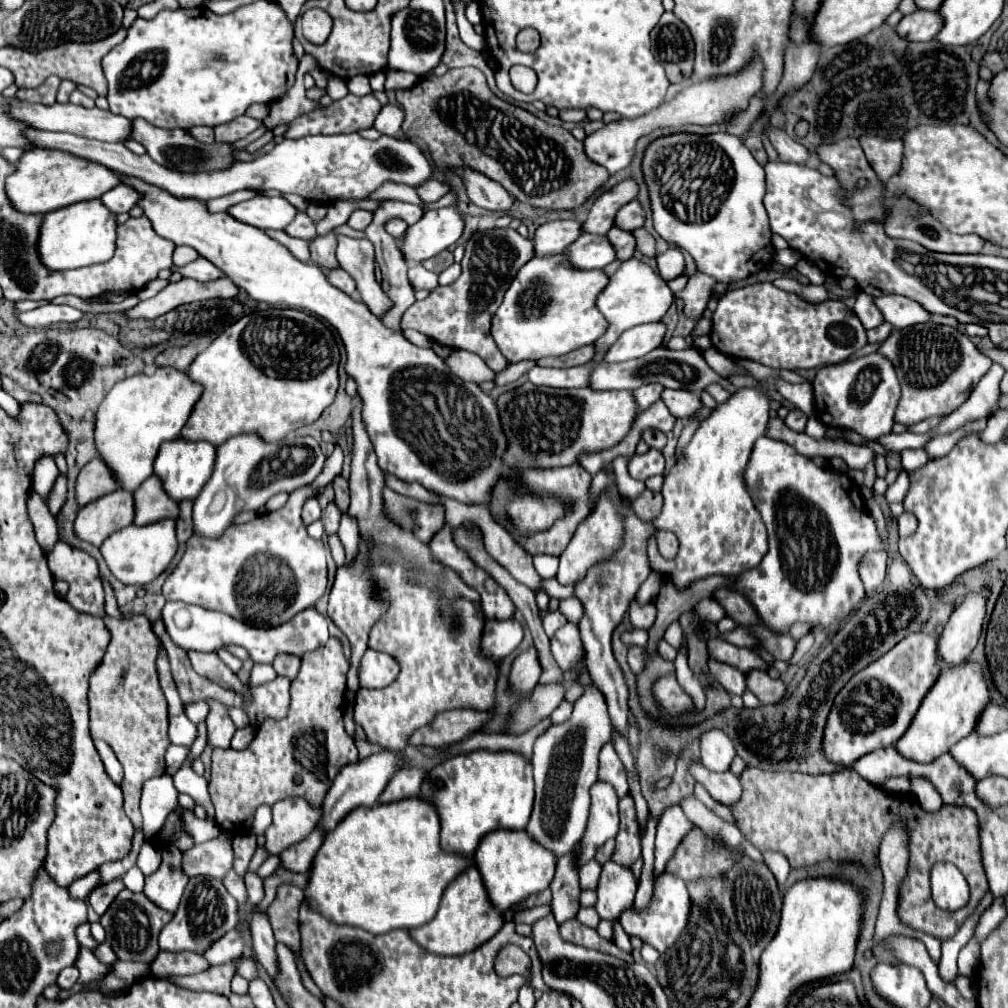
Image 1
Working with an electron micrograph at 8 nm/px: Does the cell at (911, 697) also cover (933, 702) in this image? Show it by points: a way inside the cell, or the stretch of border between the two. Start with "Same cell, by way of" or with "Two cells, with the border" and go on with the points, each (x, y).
Two cells, with the border (894, 746), (911, 725), (912, 719), (915, 717), (925, 694), (930, 691), (931, 686), (934, 686), (942, 667)

